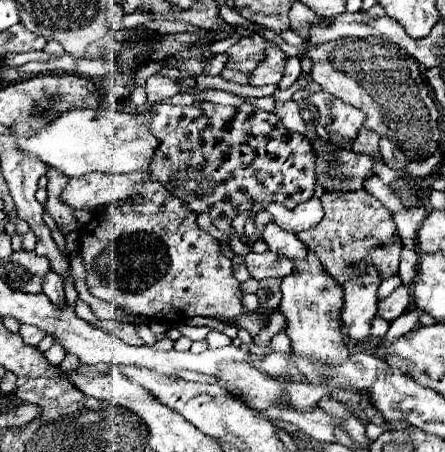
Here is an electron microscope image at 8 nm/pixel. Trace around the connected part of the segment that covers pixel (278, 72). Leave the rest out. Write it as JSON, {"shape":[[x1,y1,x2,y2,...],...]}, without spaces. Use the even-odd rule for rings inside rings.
{"shape":[[268,43,268,49,266,49,266,59,262,61,262,65,258,65,252,73,252,79,250,79,250,85,276,85,282,77,284,77,284,67,286,67,286,57,284,53]]}

